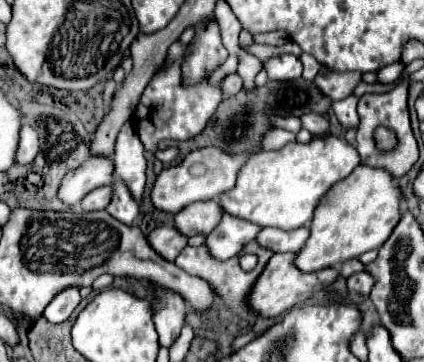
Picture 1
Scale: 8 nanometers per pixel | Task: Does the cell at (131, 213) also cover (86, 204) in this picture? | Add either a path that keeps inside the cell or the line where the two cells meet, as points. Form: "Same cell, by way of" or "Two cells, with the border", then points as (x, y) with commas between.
Two cells, with the border (106, 210), (107, 206), (111, 203), (111, 196), (113, 191), (112, 185)

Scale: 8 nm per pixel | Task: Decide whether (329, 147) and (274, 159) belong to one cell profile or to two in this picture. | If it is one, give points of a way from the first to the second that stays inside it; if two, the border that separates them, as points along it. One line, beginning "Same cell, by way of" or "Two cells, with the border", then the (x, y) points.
Same cell, by way of (328, 149)

